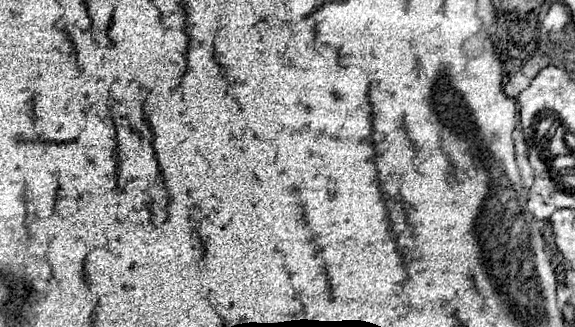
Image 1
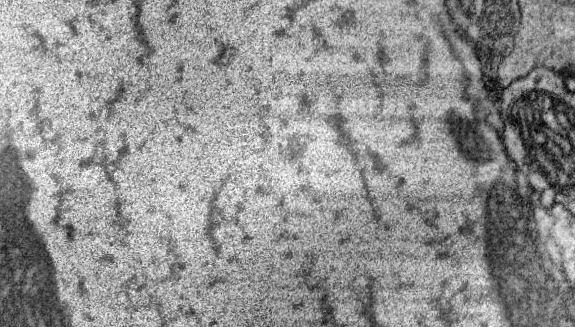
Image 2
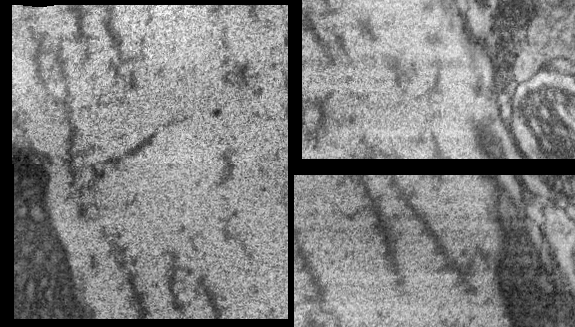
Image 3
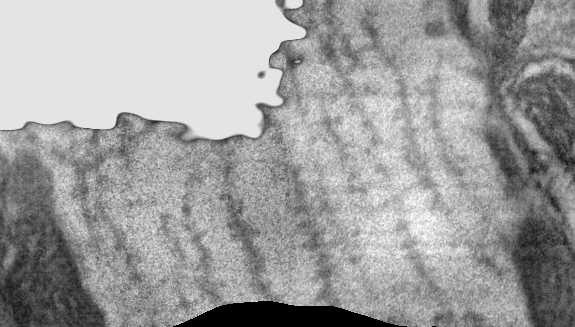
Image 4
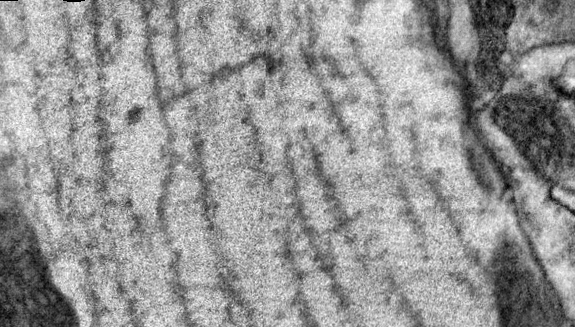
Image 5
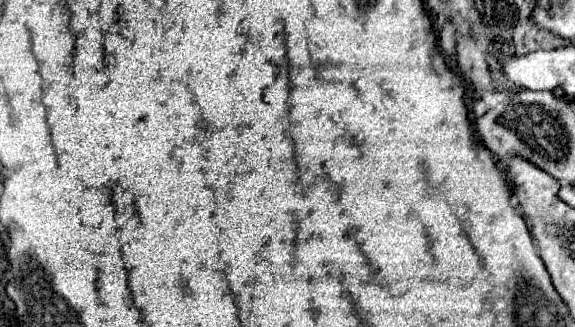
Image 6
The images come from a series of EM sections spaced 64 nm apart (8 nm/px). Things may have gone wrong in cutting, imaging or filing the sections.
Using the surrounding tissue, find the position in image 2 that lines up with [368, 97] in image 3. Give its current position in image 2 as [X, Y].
[354, 102]

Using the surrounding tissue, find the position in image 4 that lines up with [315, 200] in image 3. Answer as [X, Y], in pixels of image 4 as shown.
[326, 176]

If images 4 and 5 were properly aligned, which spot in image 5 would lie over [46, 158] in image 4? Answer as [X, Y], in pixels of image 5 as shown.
[22, 155]

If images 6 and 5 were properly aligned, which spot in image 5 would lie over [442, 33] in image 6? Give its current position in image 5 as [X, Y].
[436, 29]

